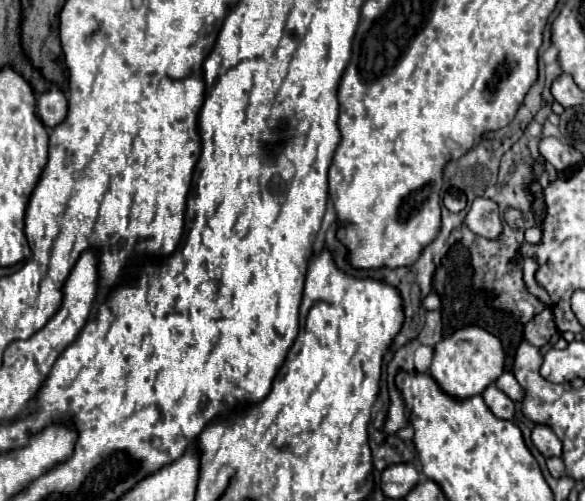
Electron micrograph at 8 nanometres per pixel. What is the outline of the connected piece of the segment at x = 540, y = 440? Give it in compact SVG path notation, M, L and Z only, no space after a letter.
M535 426L533 432L531 432L531 440L533 440L533 446L545 458L561 456L561 442L559 442L559 438L555 436L555 432L549 426Z

